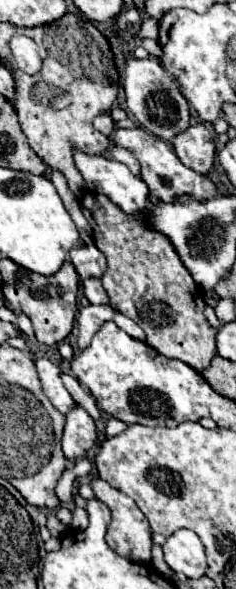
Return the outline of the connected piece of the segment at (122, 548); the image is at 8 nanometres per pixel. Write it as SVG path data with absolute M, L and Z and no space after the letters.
M101 478L92 480L91 486L98 500L105 503L111 511L112 518L105 536L107 544L117 551L117 555L121 555L129 561L149 565L153 541L151 541L151 531L149 531L149 523L147 523L145 515L139 511L139 507L133 503L133 499L129 499L127 495L123 495Z

